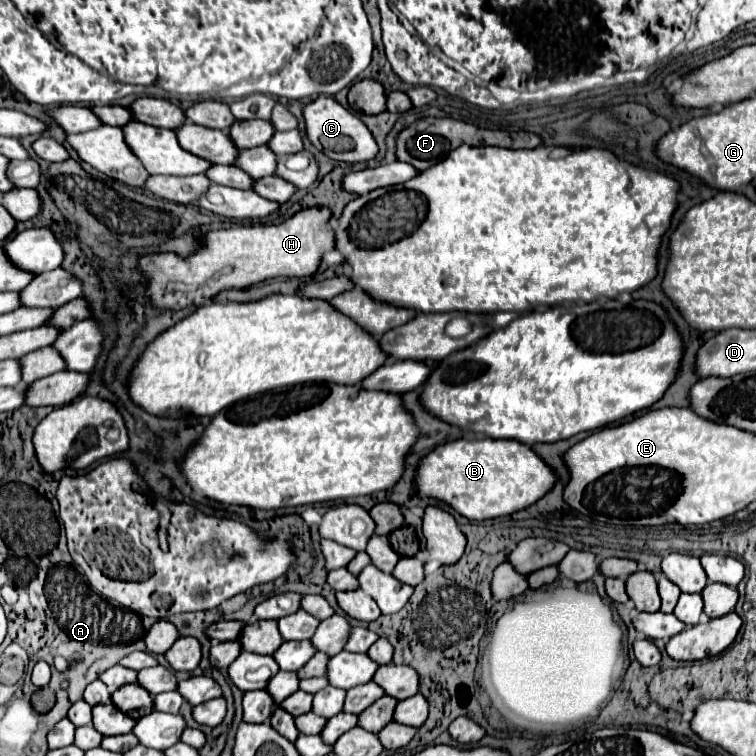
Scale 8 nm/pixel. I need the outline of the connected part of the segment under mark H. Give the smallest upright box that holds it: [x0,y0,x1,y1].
[140,207,336,309]

